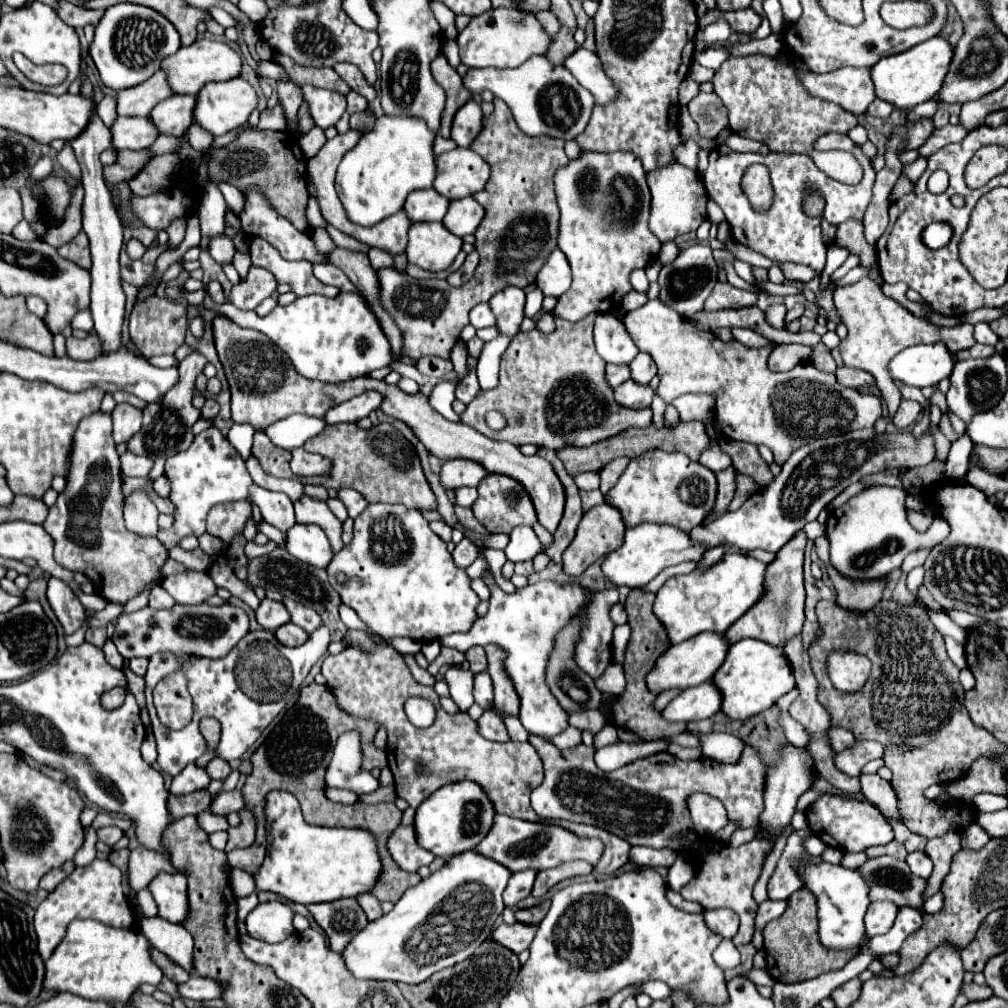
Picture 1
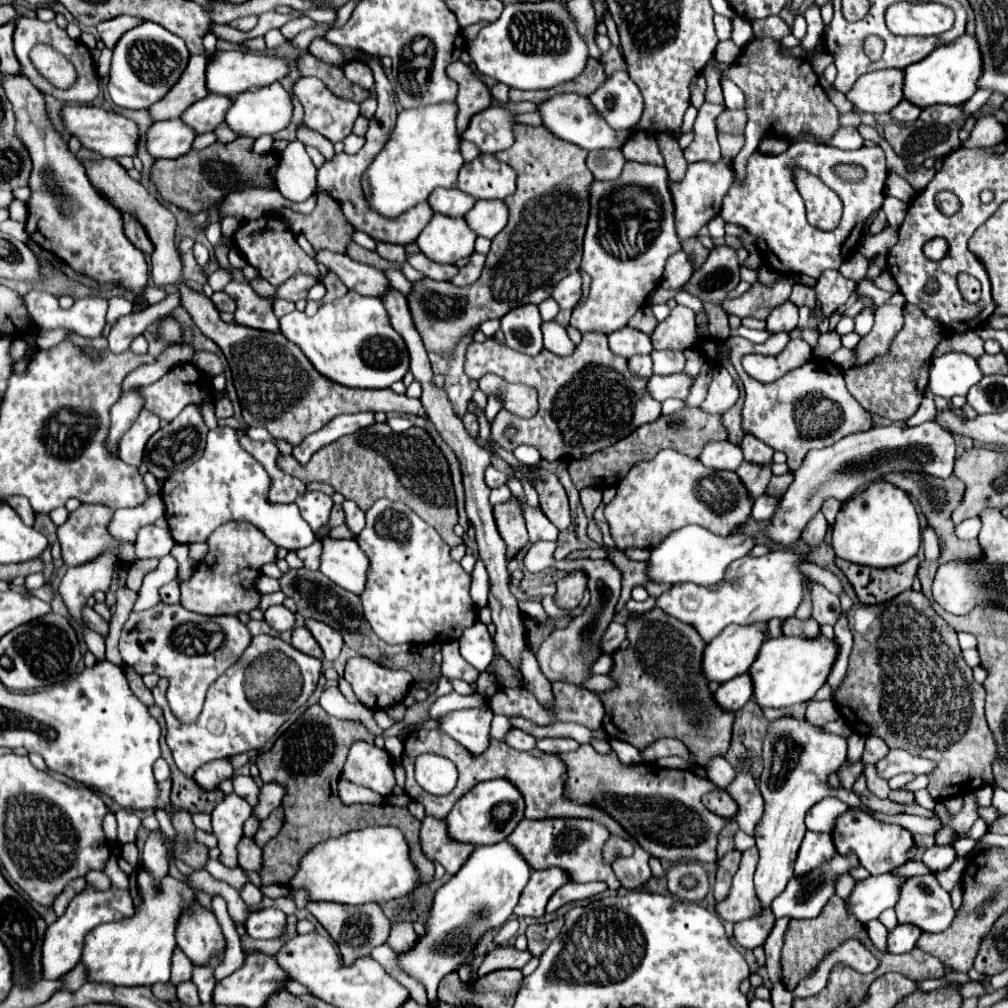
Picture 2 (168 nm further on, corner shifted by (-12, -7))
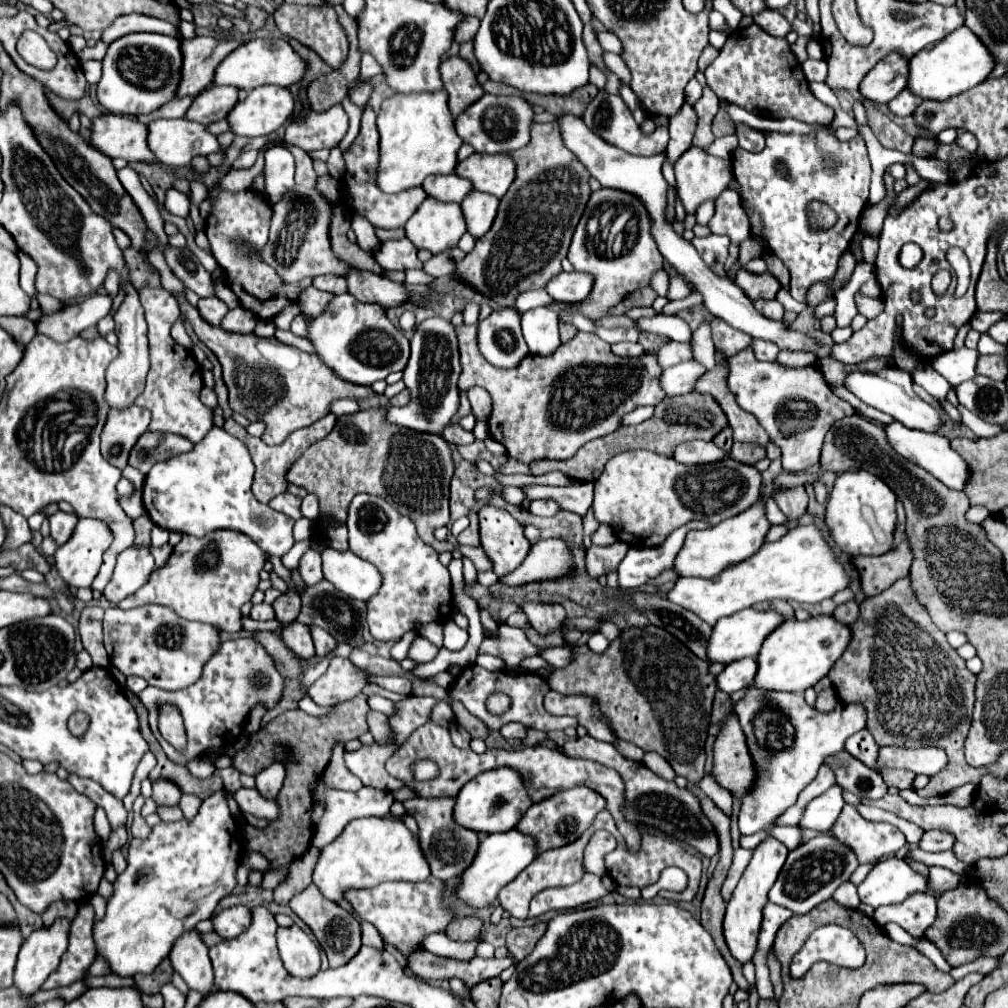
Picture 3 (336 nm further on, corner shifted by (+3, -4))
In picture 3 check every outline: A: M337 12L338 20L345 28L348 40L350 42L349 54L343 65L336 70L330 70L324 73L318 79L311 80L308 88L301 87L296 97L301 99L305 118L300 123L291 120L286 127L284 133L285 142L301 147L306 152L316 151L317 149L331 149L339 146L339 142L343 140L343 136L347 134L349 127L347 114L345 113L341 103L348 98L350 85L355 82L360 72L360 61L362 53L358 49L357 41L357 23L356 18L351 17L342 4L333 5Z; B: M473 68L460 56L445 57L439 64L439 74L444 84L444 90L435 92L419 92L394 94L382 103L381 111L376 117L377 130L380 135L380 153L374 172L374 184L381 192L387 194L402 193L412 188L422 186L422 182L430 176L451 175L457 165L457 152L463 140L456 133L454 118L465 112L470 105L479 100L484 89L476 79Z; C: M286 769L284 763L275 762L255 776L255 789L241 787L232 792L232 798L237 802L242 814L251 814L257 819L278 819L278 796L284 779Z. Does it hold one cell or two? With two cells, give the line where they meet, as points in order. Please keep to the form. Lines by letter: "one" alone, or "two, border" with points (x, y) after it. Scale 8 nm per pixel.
A: two, border (308, 88), (308, 100), (314, 109), (320, 111), (329, 108), (333, 104), (340, 104)
B: two, border (445, 90), (447, 94), (447, 108), (453, 118)
C: two, border (256, 787), (256, 790), (266, 799), (275, 800)

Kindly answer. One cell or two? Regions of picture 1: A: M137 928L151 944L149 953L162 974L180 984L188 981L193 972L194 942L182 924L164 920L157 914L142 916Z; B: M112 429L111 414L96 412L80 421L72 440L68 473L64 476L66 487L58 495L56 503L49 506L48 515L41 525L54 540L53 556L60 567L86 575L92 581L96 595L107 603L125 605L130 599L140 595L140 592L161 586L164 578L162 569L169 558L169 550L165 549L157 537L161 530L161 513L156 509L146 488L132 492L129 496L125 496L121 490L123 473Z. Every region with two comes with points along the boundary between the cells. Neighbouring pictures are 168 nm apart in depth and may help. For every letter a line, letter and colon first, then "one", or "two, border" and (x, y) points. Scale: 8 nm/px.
A: two, border (151, 946), (155, 946), (191, 973)
B: two, border (125, 496), (122, 508), (124, 525), (138, 535), (156, 536)

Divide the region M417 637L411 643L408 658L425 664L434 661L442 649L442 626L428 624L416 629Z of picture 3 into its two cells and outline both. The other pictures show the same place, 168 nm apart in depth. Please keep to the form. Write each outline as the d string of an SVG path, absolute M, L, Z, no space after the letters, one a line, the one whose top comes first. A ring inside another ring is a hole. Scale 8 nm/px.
M428 624L416 629L417 636L425 637L437 647L442 647L442 626L439 624Z
M417 636L411 643L408 658L417 661L419 664L425 664L434 661L441 649L442 647L437 647L431 641L425 640L425 637Z

